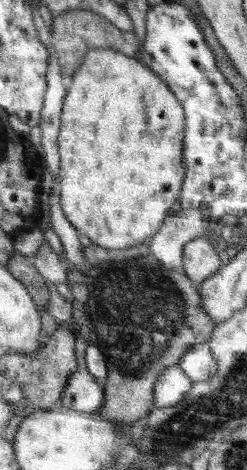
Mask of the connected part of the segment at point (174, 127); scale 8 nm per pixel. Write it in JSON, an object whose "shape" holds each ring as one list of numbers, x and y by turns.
{"shape":[[97,48,90,50,84,58,84,63,77,70,75,76,67,81,68,90,63,102,60,117,60,130,58,133,58,153,60,156,59,180,60,180,60,206,65,218,77,229,91,240,92,244,97,244,101,248,119,250,131,248,148,242,150,238,159,232,159,226,164,224,165,216,169,208,175,204,177,194,183,184,186,164,181,154,183,150,183,140,185,136,185,114,179,101,175,99,173,92,155,76,155,71,147,67,139,58,129,57,120,51,107,48]]}

